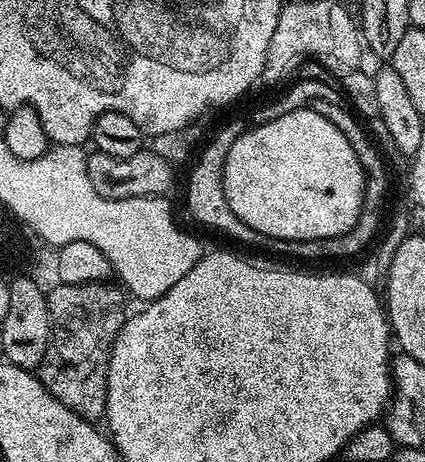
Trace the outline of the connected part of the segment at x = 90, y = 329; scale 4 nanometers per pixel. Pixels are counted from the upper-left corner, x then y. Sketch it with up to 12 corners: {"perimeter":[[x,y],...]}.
{"perimeter":[[111,281],[47,291],[38,377],[80,418],[104,418],[126,321]]}

